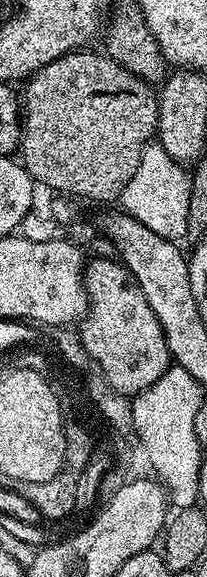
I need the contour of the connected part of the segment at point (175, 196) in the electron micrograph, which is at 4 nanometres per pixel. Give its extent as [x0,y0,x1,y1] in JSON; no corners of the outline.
[119,144,191,240]

